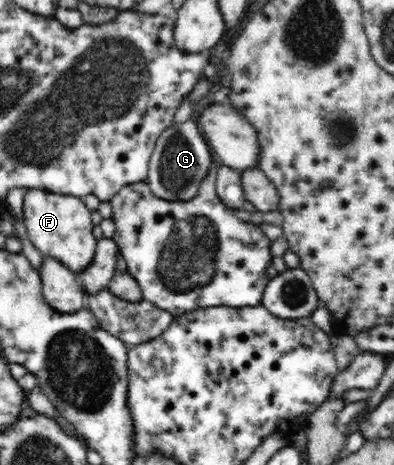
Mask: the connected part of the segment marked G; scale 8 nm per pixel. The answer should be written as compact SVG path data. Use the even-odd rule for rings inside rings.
M189 119L183 123L173 123L157 139L145 182L161 199L190 200L197 195L201 182L215 158L209 144L203 140L204 136L199 133L198 129L197 122Z

